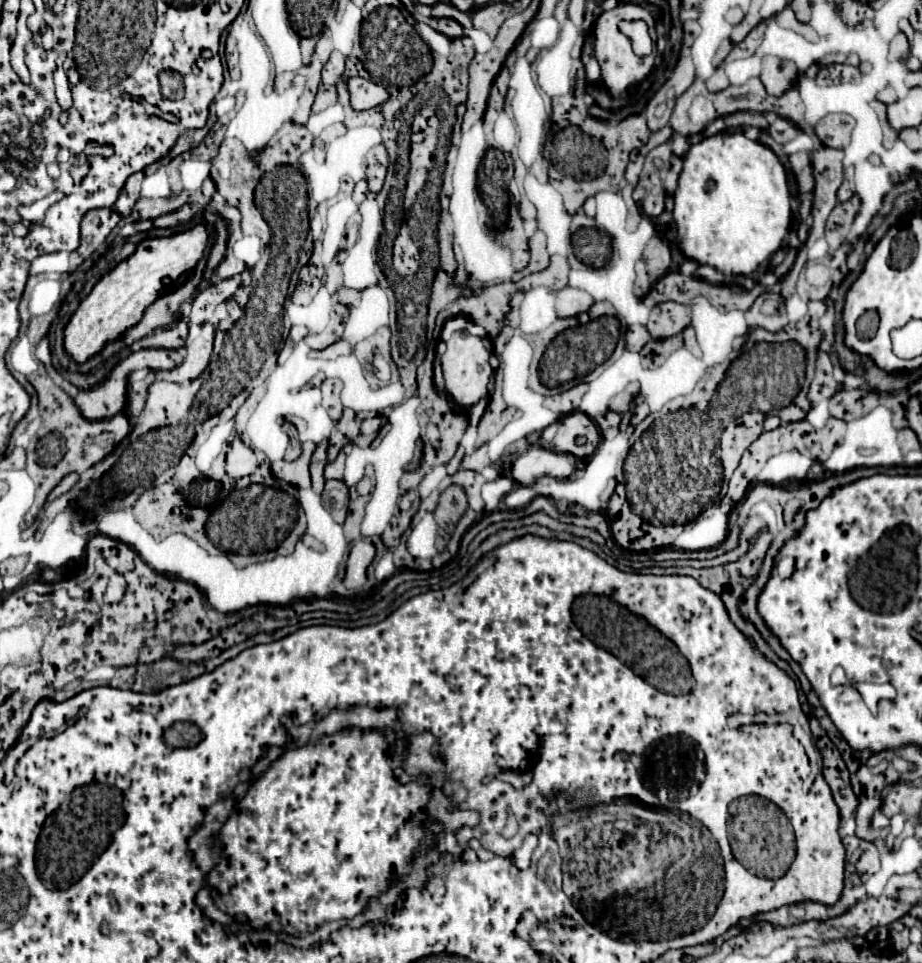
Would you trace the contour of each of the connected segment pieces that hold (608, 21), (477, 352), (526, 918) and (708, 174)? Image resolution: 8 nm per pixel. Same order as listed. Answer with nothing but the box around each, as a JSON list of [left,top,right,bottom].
[[595,3,655,97],[441,331,491,407],[517,911,539,938],[673,131,791,277]]

